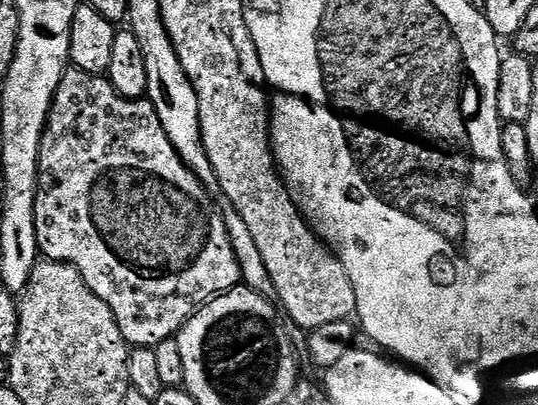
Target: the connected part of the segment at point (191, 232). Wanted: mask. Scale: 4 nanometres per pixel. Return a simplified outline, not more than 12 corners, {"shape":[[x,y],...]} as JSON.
{"shape":[[67,70],[38,250],[131,348],[243,282],[145,98]]}

